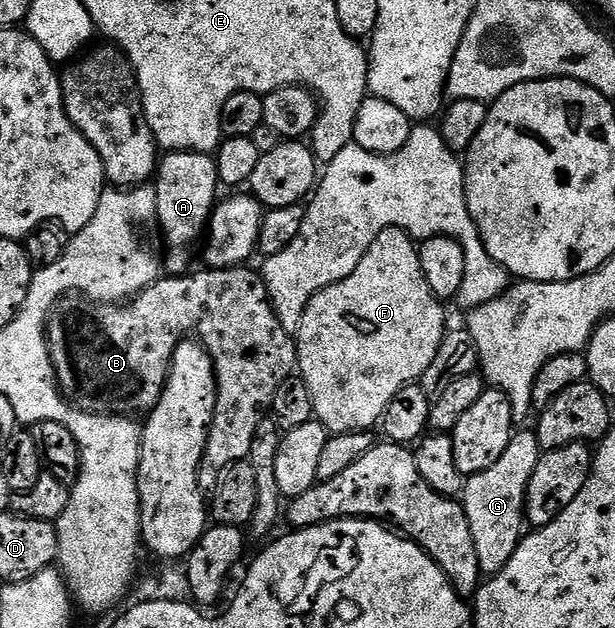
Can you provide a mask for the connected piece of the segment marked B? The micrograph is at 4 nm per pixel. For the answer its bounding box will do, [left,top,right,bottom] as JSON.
[49,266,297,494]

